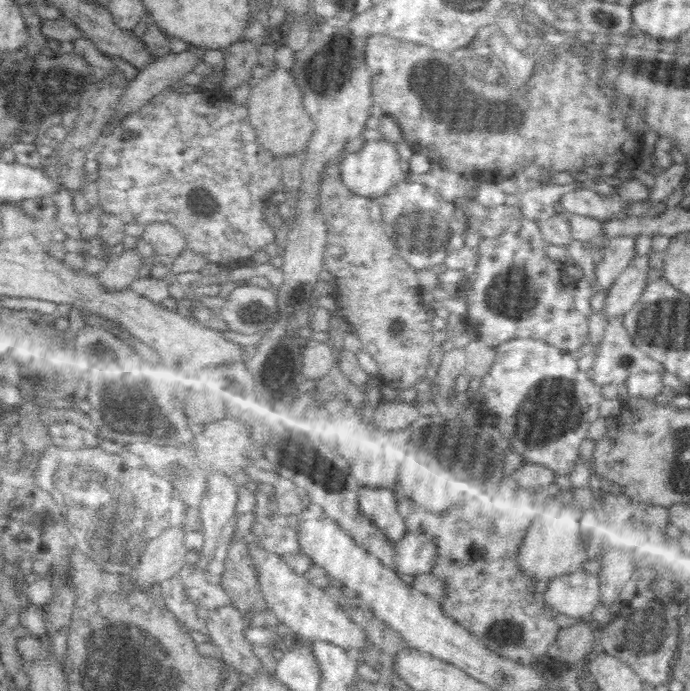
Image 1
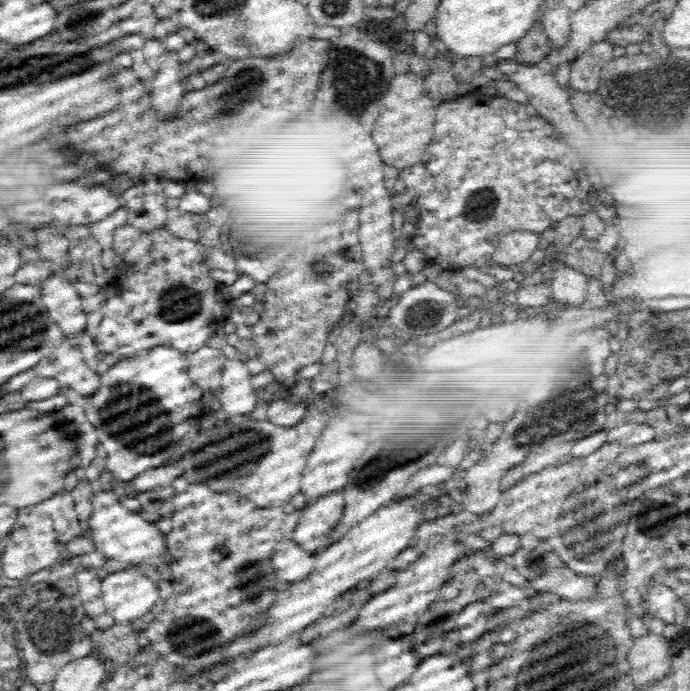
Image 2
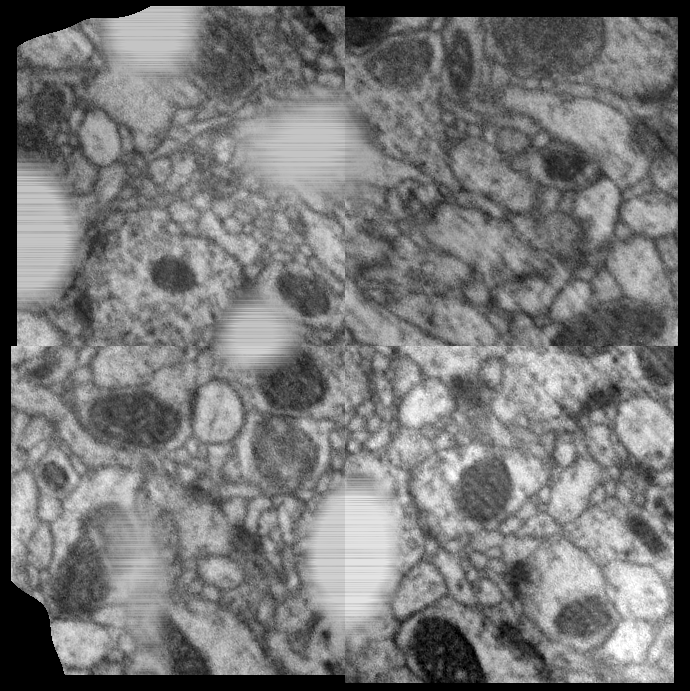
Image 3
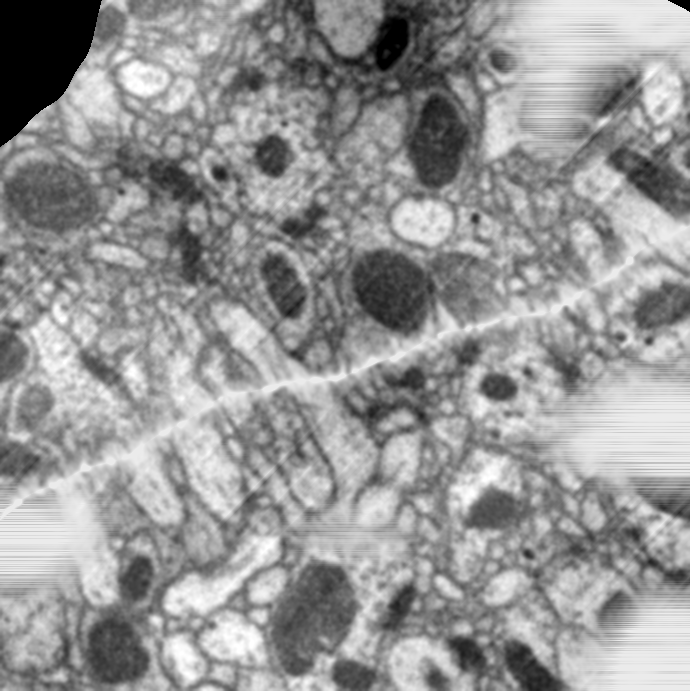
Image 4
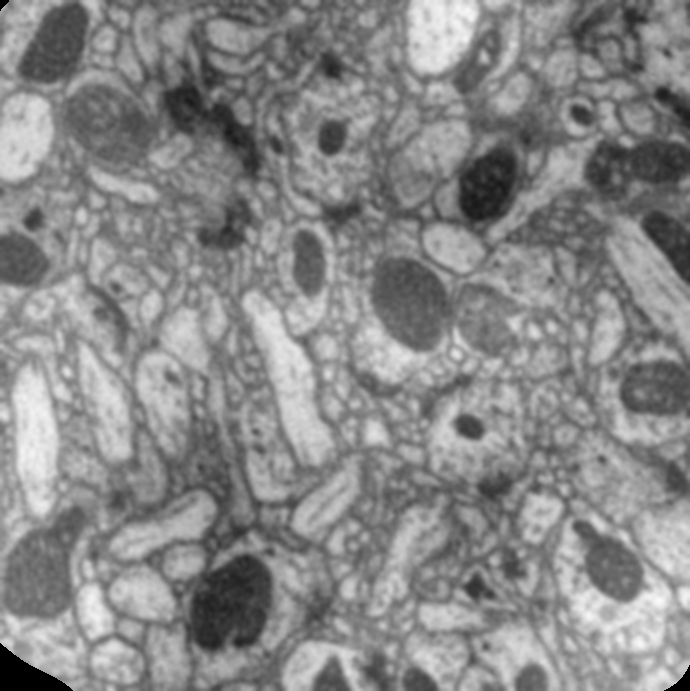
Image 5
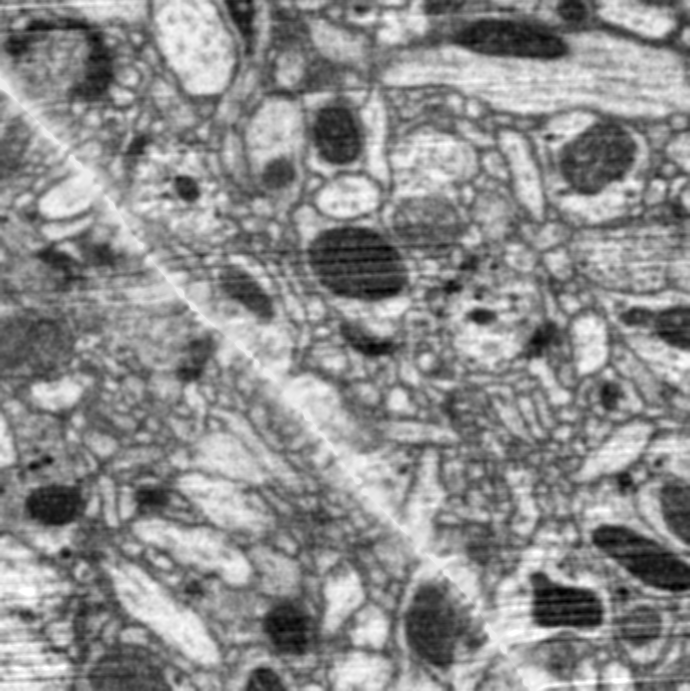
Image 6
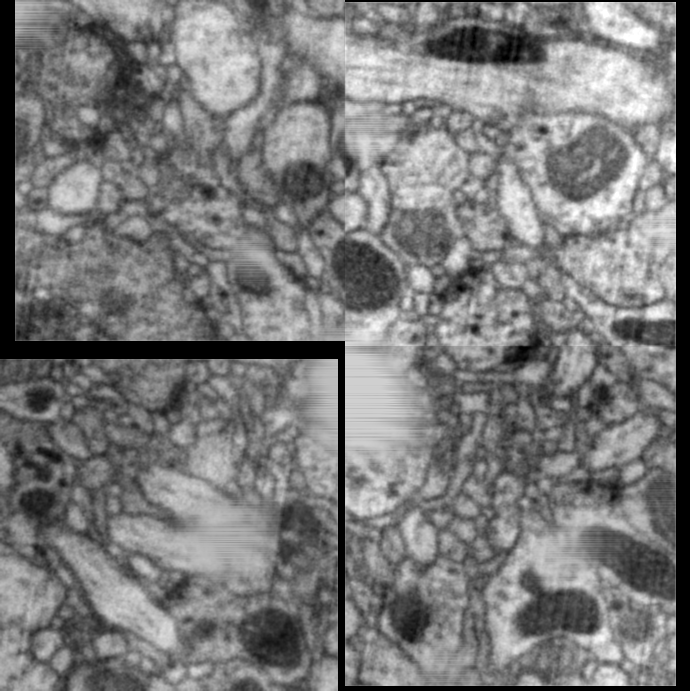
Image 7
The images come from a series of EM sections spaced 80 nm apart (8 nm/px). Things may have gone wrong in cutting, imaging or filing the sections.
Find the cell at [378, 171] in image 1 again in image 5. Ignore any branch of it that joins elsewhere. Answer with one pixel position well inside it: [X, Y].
[452, 246]

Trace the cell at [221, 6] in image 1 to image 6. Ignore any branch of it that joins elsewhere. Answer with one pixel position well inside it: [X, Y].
[195, 45]

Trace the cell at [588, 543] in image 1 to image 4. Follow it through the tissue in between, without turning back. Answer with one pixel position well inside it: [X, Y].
[506, 587]

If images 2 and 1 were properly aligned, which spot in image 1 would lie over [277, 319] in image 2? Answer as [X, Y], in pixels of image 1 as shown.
[404, 317]

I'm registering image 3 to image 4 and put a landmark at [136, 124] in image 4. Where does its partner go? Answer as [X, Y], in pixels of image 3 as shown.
[147, 137]

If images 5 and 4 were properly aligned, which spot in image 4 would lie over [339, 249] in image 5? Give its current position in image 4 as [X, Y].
[306, 257]

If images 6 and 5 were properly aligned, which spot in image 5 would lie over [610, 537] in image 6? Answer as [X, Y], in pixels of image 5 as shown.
[415, 676]

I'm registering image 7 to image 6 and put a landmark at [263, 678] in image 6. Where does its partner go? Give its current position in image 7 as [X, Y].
[248, 683]

